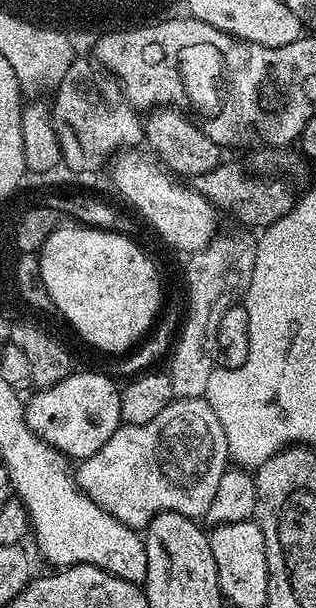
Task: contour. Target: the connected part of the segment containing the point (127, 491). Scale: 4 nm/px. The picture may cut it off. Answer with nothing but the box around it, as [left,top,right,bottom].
[77,398,228,530]

